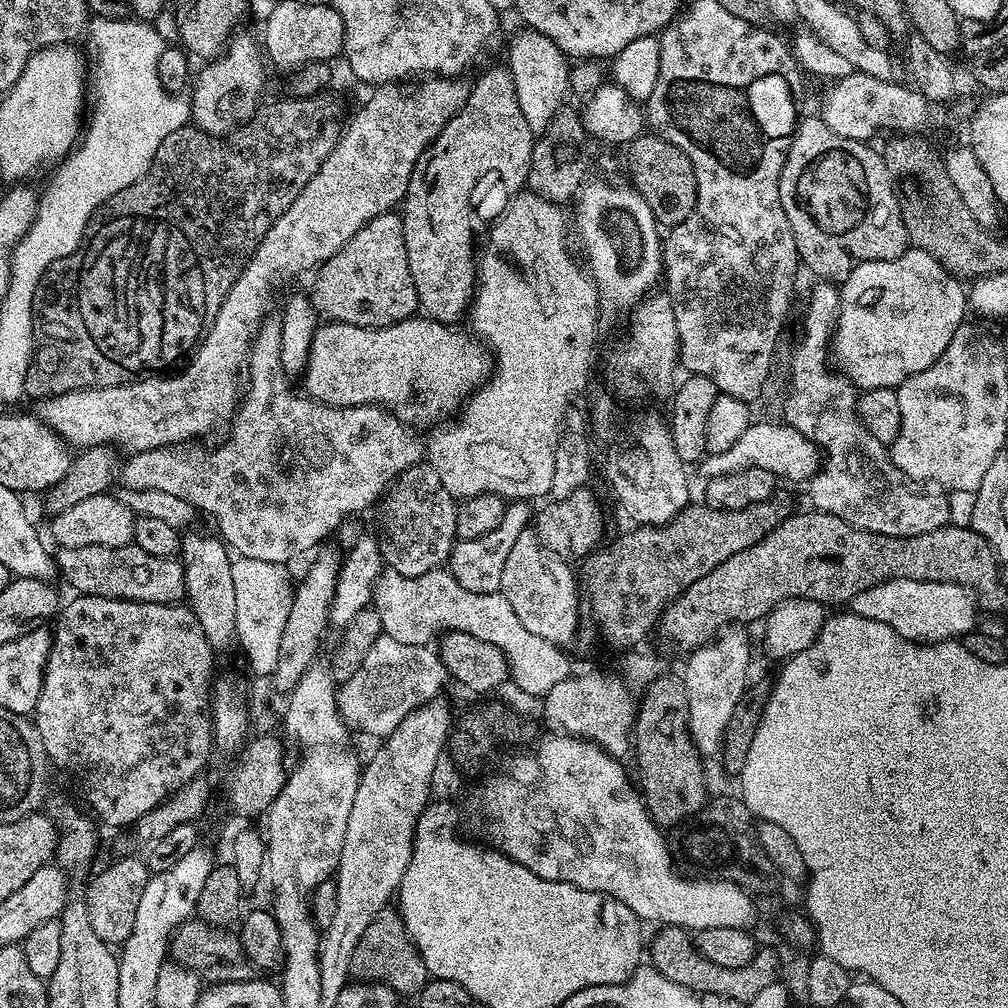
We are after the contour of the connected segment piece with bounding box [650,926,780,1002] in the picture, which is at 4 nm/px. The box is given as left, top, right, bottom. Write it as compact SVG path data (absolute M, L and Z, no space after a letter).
M661 927L660 932L650 940L651 967L664 975L670 982L678 982L678 986L688 988L697 994L726 994L726 998L738 998L749 1002L764 987L777 983L776 971L780 968L780 960L772 952L757 951L748 966L742 969L727 969L725 966L710 962L696 948L693 937L683 928Z

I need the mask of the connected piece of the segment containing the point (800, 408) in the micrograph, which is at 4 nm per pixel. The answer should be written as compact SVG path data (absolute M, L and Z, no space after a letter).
M820 282L817 288L808 296L808 305L804 308L804 321L800 324L800 337L796 340L796 345L792 348L792 353L788 356L788 397L784 400L784 417L783 423L792 425L817 445L822 453L822 463L819 472L811 478L807 485L808 496L812 499L811 507L817 512L825 512L826 514L834 514L838 518L842 518L846 522L850 522L850 526L861 528L862 530L870 530L878 534L886 534L887 536L913 536L914 534L926 534L930 530L938 530L945 527L949 523L948 518L948 492L941 488L939 484L930 484L910 478L906 474L902 474L902 470L898 470L898 466L894 466L889 449L878 440L871 430L865 426L857 412L858 389L851 380L844 377L839 371L830 367L830 345L832 343L832 334L836 331L836 319L840 316L840 290L835 283Z

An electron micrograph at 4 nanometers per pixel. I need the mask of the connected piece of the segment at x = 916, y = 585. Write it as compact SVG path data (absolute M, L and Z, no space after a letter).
M891 579L862 592L850 601L856 615L884 622L908 641L940 643L959 639L976 627L978 604L975 597L956 583L918 582L916 579Z

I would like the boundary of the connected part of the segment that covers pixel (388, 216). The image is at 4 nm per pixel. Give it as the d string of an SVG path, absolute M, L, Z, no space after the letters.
M395 211L384 212L374 217L368 225L342 250L335 252L329 260L325 260L315 273L316 285L310 291L310 299L317 313L325 321L338 324L357 324L363 328L385 328L417 315L418 301L414 290L414 278L410 278L410 262L406 258L406 238L404 237L404 221Z

